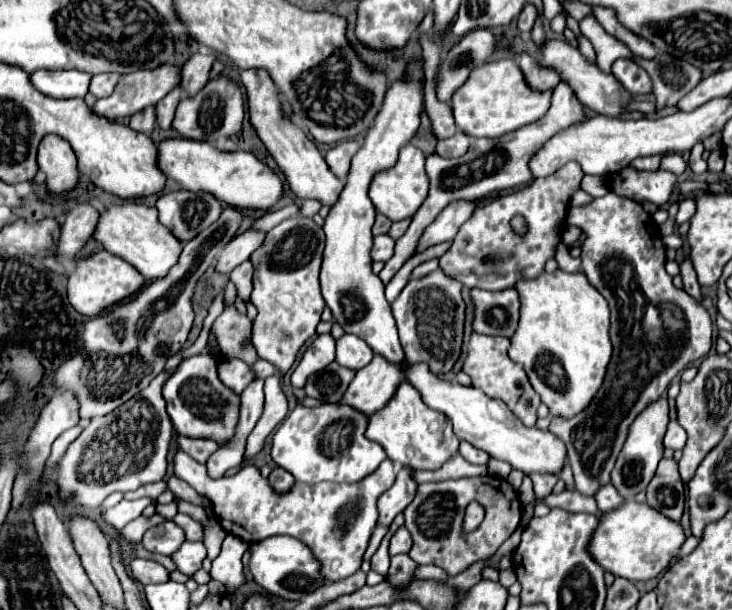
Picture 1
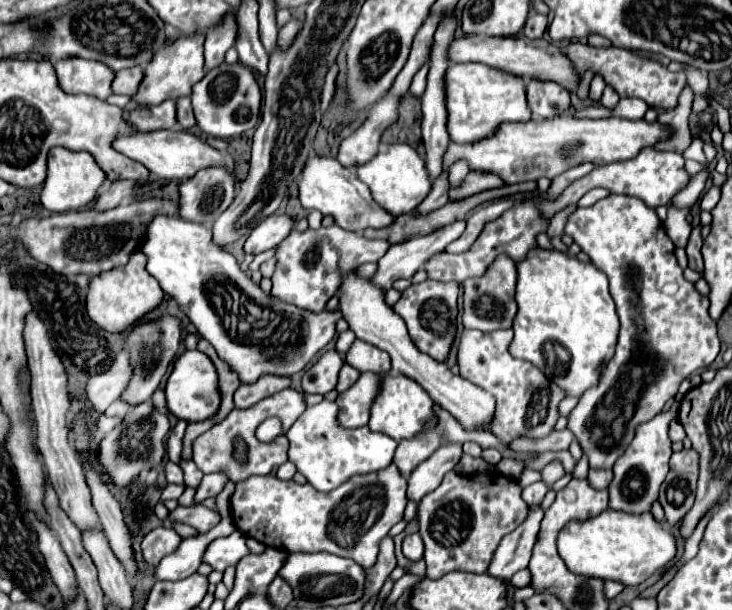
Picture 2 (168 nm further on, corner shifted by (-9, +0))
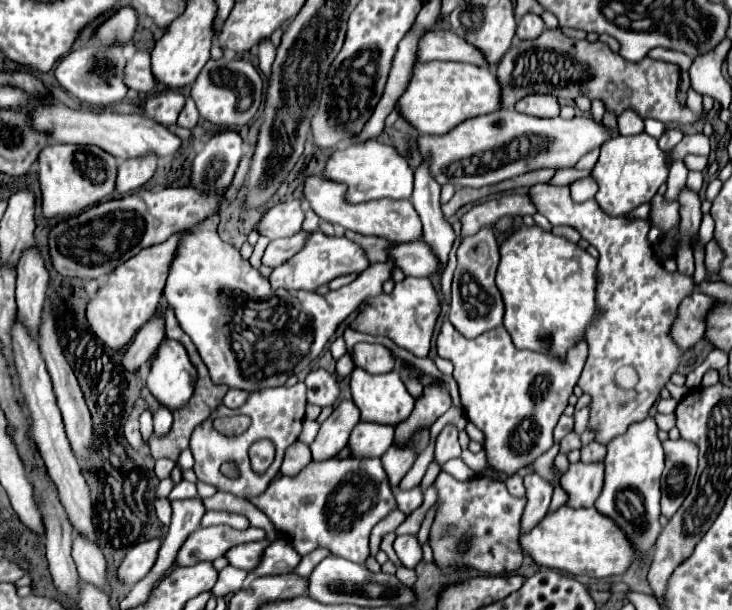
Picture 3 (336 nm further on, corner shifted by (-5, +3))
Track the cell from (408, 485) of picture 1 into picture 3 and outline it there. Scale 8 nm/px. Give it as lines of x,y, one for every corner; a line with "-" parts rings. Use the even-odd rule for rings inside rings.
445,426
435,440
433,462
443,466
447,460
459,458
459,456
461,456
461,446
459,446
459,440
457,440
457,428
455,426

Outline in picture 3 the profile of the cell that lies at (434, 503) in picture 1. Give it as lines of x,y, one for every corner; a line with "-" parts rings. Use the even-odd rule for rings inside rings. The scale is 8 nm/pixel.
439,472
435,484
437,488
437,510
433,524
429,528
429,544
433,550
433,562
441,568
475,568
485,574
503,574
513,572
521,566
523,554
517,552
517,524
521,520
521,512
525,506
525,498
513,498
507,492
503,482
497,482
487,476
473,476
471,480
455,480
447,472

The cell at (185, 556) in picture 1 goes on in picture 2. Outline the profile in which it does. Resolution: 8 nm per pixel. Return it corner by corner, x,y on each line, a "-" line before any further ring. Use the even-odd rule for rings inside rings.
241,531
231,533
229,537
221,537
215,539
207,551
203,561
209,563
215,571
225,571
227,567
235,567
239,563
239,559
243,559
245,555
249,555
249,549
245,545
245,535
241,535

